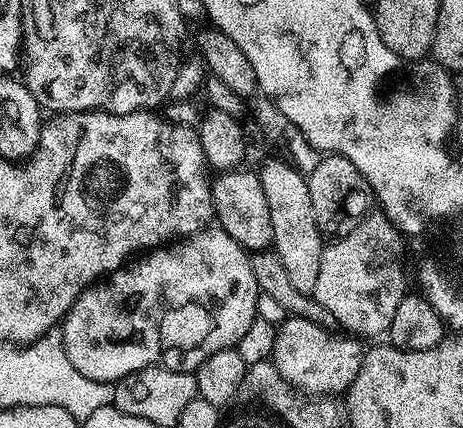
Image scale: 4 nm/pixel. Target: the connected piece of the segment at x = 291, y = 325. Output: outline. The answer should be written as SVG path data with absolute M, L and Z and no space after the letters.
M289 316L276 327L271 361L275 368L279 368L283 380L298 390L318 396L337 396L337 393L340 395L348 391L355 376L359 376L366 352L366 347L361 344L360 337L328 330L319 324L311 324L311 320Z

